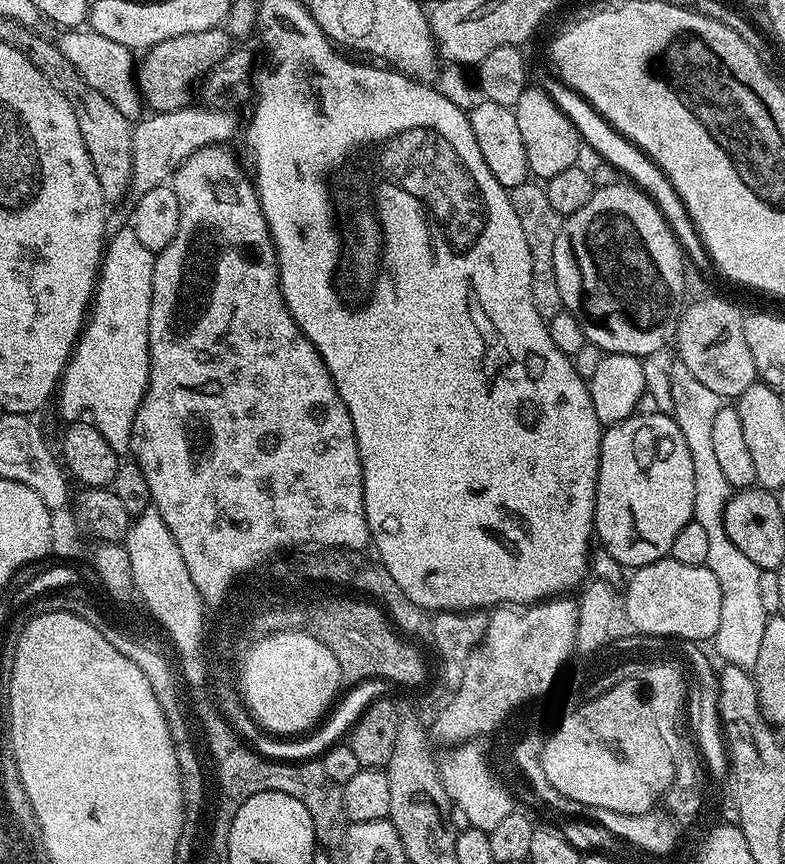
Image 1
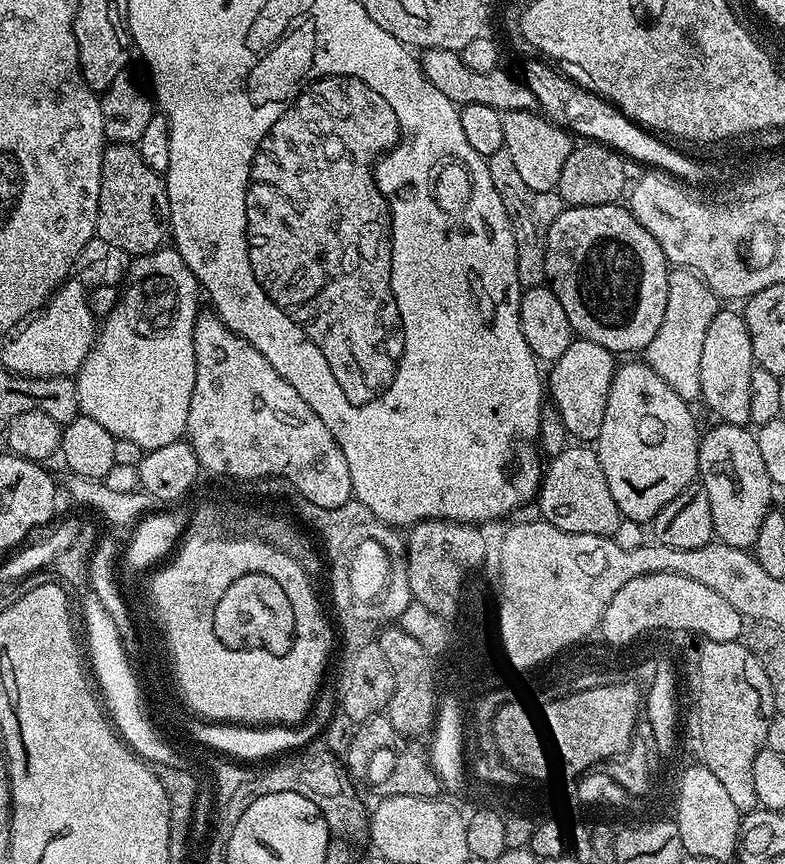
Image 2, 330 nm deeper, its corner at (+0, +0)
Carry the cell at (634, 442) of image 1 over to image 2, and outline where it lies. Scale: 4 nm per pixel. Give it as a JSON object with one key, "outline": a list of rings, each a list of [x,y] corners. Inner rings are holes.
{"outline":[[[647,362],[639,363],[617,367],[606,398],[602,434],[598,434],[594,447],[621,517],[650,522],[666,502],[697,479],[700,442],[693,409]]]}

